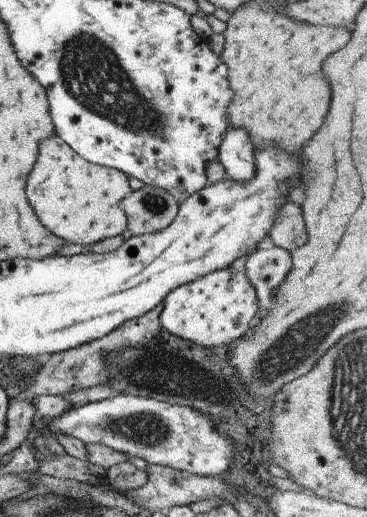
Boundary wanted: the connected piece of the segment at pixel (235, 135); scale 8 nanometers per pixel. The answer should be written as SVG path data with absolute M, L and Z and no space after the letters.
M228 127L218 152L218 161L225 169L226 177L247 183L255 175L255 152L251 137L245 127Z

